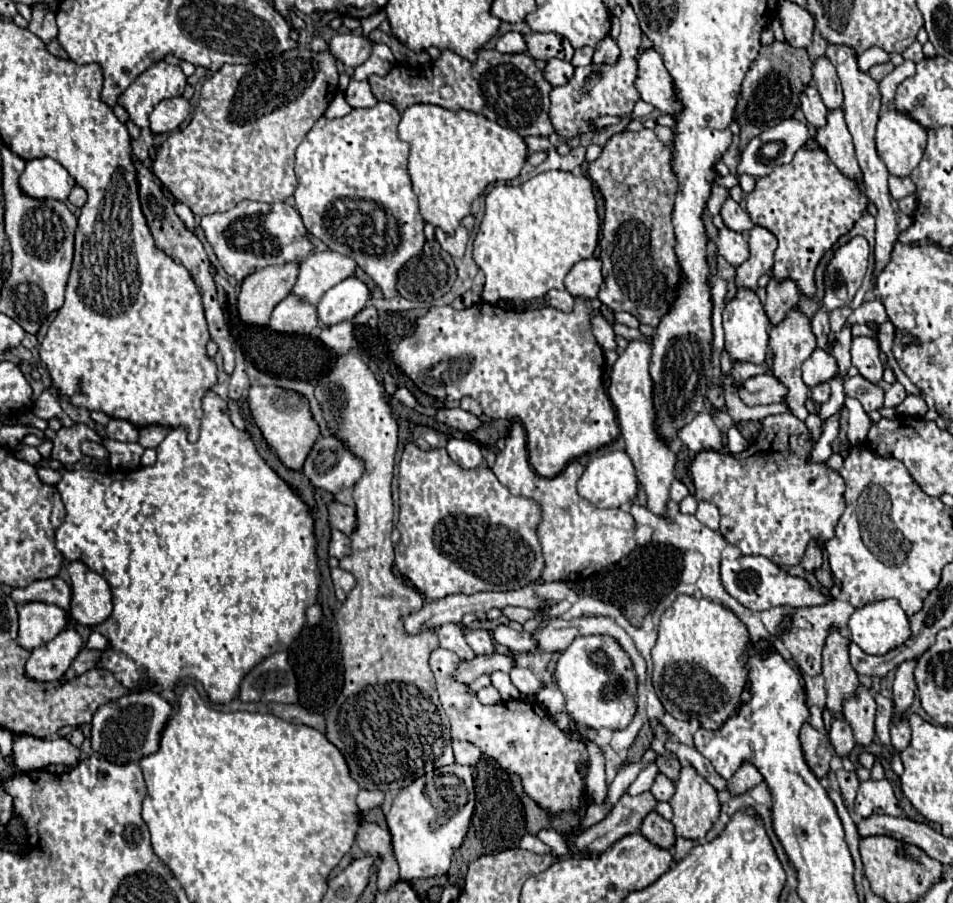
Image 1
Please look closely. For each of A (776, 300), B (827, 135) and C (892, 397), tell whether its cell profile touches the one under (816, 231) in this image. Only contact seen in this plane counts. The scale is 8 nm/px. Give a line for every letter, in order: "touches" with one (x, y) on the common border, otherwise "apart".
A: touches (787, 277)
B: touches (838, 168)
C: apart

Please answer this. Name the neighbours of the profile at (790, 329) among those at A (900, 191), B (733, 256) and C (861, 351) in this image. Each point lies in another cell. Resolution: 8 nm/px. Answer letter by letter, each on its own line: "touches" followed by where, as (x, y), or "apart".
A: apart
B: apart
C: apart

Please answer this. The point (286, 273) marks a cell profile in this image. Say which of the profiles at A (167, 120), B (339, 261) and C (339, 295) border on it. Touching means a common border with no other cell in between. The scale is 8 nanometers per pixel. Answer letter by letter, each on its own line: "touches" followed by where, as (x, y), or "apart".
A: apart
B: touches (295, 279)
C: apart

